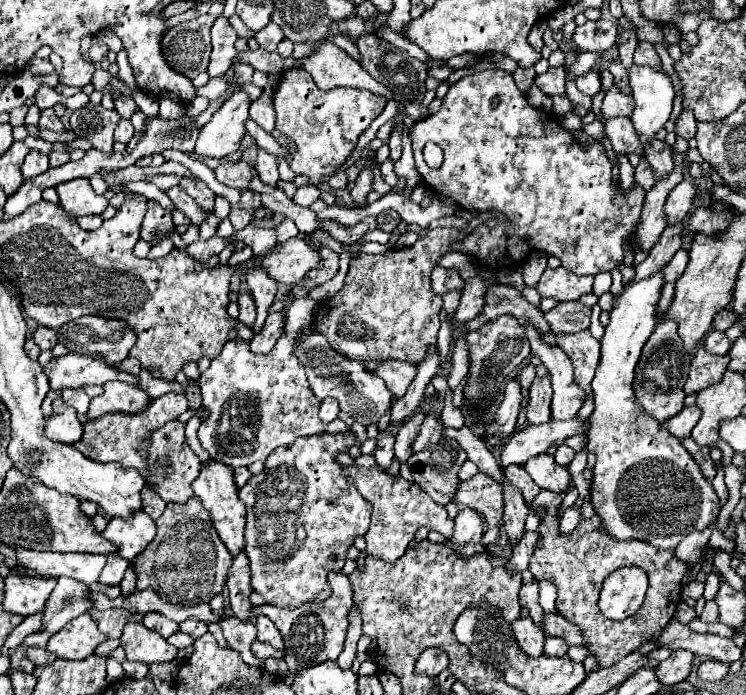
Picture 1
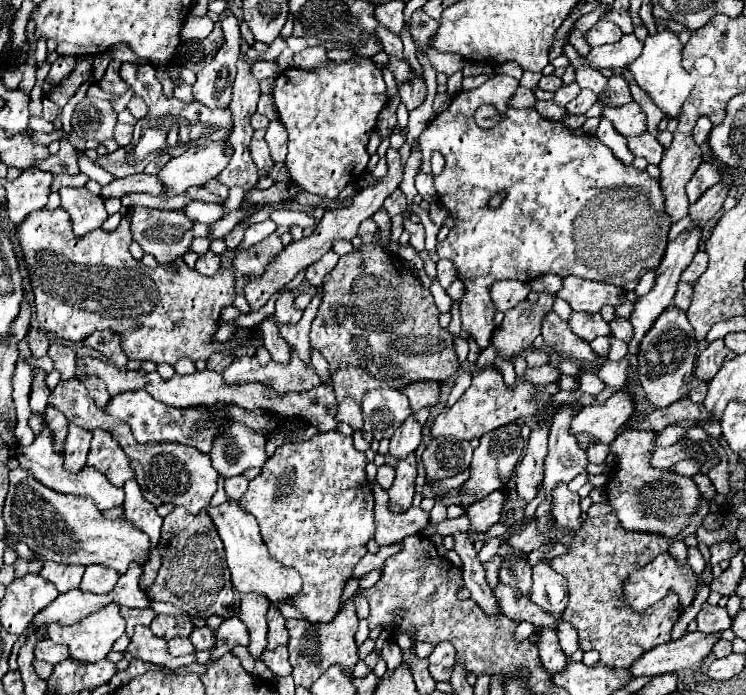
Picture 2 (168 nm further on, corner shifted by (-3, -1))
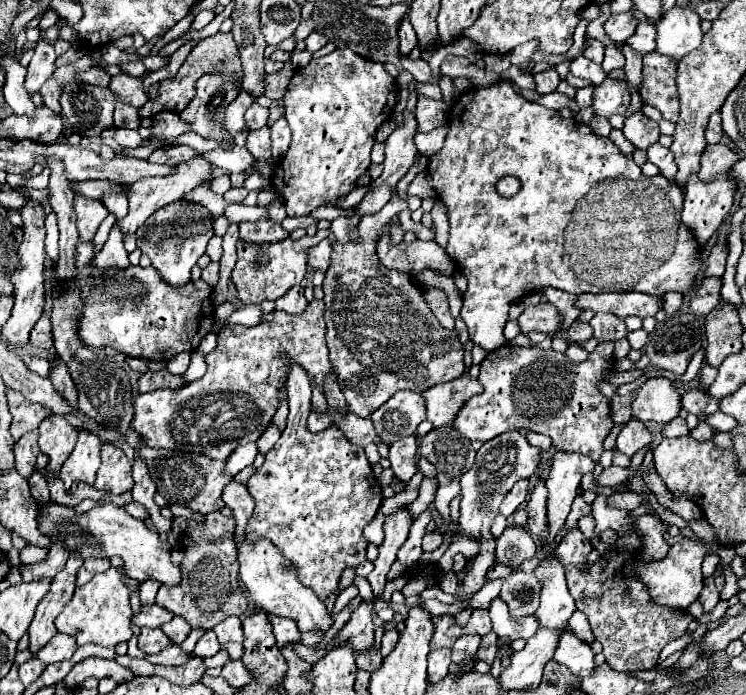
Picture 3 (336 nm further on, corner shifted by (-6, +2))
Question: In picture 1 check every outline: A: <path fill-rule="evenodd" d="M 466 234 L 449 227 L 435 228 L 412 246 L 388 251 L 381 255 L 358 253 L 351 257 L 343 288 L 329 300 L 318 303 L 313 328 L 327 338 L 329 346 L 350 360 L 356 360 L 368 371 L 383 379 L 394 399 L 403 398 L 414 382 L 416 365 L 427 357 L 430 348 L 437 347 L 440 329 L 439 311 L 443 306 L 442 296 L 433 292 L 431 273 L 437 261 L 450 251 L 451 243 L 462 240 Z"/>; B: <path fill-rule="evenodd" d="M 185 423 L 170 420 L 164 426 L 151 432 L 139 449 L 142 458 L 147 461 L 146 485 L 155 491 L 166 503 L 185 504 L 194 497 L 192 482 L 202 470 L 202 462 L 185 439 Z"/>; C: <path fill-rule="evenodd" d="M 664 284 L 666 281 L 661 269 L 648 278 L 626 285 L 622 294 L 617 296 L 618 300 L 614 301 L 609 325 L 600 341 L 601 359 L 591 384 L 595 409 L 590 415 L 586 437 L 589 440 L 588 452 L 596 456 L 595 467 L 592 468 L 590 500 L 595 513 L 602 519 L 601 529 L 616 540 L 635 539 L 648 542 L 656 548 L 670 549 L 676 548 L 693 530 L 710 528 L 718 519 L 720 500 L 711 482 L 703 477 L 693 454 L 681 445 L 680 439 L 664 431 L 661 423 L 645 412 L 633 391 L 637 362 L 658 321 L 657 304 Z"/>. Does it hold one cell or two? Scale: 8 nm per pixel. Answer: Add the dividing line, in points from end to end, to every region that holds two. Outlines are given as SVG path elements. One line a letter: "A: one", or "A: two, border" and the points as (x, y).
A: two, border (365, 365), (369, 360), (379, 362), (386, 359), (409, 361), (415, 365)
B: one
C: one

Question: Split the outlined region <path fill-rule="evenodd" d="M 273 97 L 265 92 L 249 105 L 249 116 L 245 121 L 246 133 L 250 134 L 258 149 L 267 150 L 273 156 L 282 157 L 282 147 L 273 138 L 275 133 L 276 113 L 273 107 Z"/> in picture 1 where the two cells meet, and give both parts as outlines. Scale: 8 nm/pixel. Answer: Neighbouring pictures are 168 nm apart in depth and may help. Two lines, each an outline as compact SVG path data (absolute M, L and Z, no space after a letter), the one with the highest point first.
M265 92L249 105L249 116L255 120L267 133L275 133L276 113L273 107L273 97Z
M247 118L247 121L245 121L245 129L246 133L254 138L258 149L267 150L267 153L273 154L278 159L282 157L282 147L273 138L272 133L267 133L255 120Z

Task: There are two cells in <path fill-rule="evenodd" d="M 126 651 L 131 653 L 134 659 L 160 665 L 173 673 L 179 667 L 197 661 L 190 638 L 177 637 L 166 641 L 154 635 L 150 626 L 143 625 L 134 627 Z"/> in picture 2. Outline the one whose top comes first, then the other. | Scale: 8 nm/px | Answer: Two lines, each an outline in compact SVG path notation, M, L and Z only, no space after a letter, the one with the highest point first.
M138 625L134 627L133 635L130 638L130 643L126 648L128 653L132 654L134 659L147 661L154 665L160 665L166 669L174 670L179 667L184 667L196 660L195 654L184 656L175 656L168 652L168 643L165 639L157 637L152 633L150 626Z
M174 638L167 641L168 652L175 656L184 656L194 654L194 644L190 642L190 638Z

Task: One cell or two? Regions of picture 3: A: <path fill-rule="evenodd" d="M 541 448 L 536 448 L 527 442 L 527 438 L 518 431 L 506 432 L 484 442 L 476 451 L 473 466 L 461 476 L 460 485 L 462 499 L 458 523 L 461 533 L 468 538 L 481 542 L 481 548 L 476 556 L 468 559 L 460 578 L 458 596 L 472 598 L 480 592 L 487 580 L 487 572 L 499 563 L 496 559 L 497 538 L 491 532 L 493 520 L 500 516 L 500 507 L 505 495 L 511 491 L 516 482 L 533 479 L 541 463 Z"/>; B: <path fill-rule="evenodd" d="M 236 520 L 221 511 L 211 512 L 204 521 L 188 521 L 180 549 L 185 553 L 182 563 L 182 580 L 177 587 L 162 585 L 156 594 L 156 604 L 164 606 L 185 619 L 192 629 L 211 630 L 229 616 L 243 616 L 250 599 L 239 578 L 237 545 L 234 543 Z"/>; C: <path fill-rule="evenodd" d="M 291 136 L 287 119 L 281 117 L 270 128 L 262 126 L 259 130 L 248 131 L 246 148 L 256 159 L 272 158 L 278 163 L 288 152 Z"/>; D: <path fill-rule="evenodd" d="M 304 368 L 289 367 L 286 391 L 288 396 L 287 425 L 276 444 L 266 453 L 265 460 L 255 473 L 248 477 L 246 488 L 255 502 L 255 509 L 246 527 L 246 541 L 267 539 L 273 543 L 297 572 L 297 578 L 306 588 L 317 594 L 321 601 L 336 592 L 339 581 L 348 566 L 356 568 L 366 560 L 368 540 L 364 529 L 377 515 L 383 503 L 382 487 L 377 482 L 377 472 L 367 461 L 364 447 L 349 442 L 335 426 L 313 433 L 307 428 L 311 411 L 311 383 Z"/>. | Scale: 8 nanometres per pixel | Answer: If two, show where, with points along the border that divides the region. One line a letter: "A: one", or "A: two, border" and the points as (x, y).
A: one
B: one
C: two, border (270, 128), (269, 136), (272, 157)
D: one

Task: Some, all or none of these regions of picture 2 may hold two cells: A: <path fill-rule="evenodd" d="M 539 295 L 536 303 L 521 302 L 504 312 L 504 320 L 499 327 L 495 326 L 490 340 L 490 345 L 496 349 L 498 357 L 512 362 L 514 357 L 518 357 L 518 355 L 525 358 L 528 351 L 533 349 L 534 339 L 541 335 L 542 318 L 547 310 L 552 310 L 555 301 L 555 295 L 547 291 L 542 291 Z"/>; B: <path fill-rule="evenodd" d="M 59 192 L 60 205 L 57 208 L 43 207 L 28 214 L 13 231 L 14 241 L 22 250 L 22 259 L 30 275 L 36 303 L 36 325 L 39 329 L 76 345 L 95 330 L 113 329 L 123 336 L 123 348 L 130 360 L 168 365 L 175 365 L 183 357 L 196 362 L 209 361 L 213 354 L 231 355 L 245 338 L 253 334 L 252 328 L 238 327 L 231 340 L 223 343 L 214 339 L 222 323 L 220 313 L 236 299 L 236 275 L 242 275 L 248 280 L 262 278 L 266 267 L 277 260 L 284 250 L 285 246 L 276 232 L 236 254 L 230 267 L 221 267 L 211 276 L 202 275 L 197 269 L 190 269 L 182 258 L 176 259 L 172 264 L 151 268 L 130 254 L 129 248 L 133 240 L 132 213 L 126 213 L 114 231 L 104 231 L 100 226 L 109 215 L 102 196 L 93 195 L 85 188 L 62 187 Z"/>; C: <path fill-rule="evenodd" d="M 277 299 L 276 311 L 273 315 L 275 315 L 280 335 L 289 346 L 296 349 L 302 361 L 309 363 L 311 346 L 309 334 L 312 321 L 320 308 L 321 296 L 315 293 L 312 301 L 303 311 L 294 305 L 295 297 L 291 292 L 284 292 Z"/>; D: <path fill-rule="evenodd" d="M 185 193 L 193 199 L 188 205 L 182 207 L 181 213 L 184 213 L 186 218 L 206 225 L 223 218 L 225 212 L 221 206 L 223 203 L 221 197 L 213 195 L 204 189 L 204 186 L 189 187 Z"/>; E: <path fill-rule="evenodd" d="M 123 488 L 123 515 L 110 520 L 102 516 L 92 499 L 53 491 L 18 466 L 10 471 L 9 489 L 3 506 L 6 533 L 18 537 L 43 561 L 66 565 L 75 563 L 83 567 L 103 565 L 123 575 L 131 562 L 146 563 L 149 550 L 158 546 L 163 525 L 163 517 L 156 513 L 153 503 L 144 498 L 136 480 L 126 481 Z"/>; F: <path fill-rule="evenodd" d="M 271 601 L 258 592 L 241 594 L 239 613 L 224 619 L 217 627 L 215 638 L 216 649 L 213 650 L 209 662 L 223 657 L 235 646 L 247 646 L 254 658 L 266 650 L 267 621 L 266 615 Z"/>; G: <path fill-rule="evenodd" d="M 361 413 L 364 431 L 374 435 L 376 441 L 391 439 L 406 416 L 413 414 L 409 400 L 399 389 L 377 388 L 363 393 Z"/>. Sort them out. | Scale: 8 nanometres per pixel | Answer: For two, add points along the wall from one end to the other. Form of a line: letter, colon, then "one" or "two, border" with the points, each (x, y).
A: one
B: two, border (58, 206), (69, 215), (72, 231), (77, 236), (99, 228)
C: two, border (303, 311), (300, 318), (294, 324), (277, 324)
D: two, border (193, 201), (200, 200), (220, 204)
E: two, border (121, 517), (124, 517), (147, 536), (150, 549)
F: two, border (237, 615), (243, 622), (249, 635), (247, 645)
G: one

